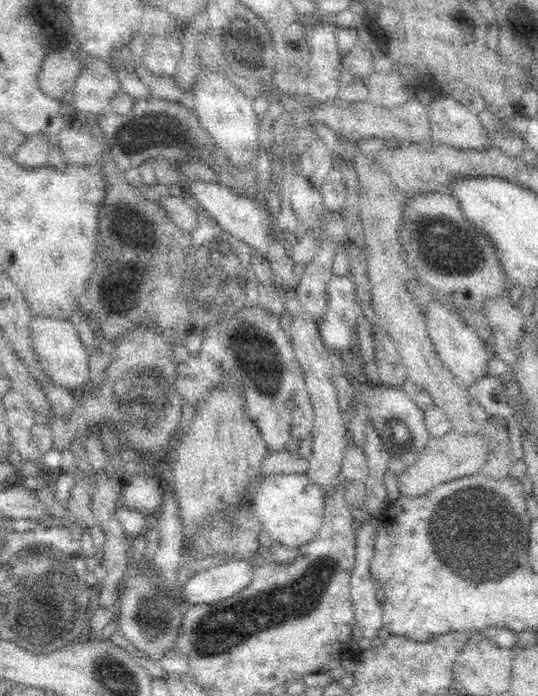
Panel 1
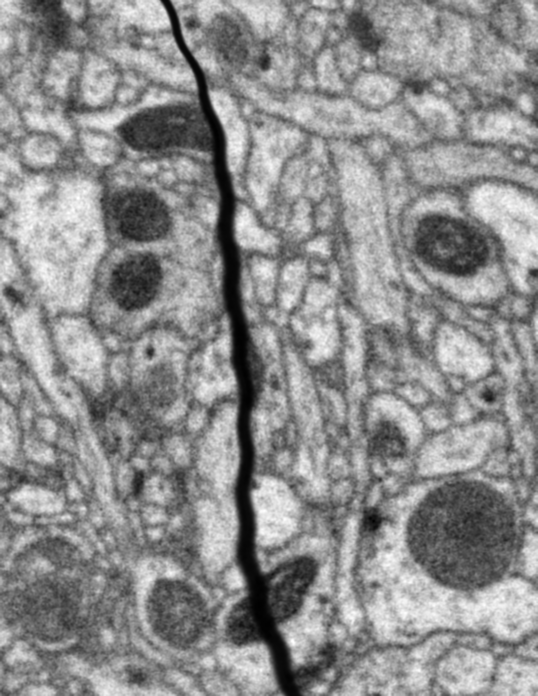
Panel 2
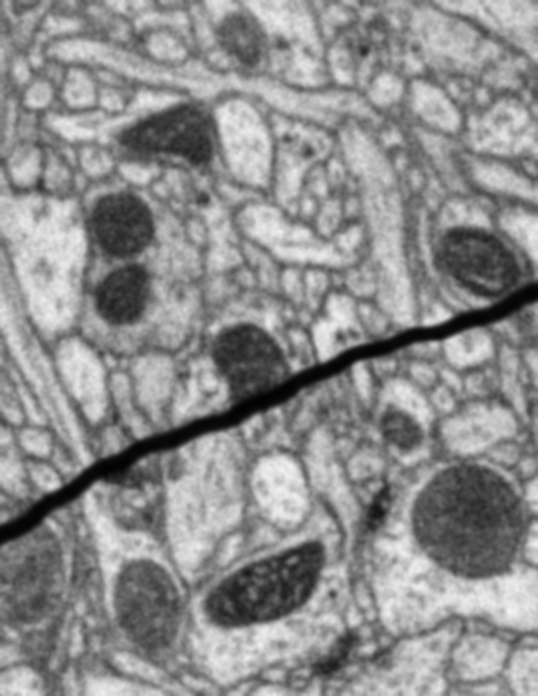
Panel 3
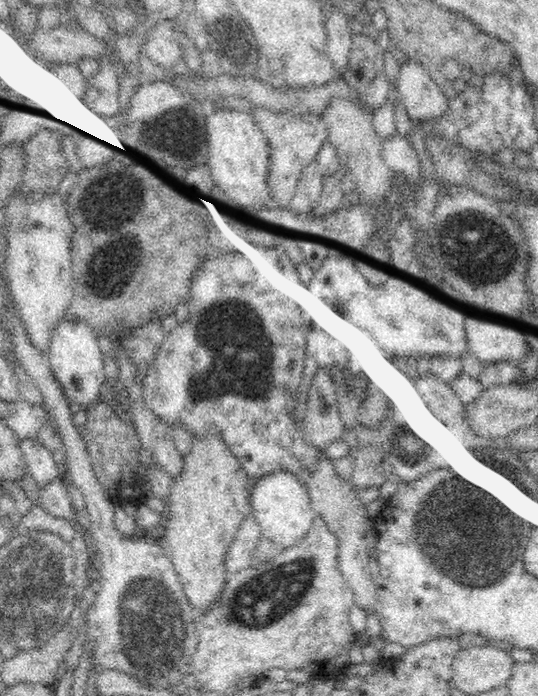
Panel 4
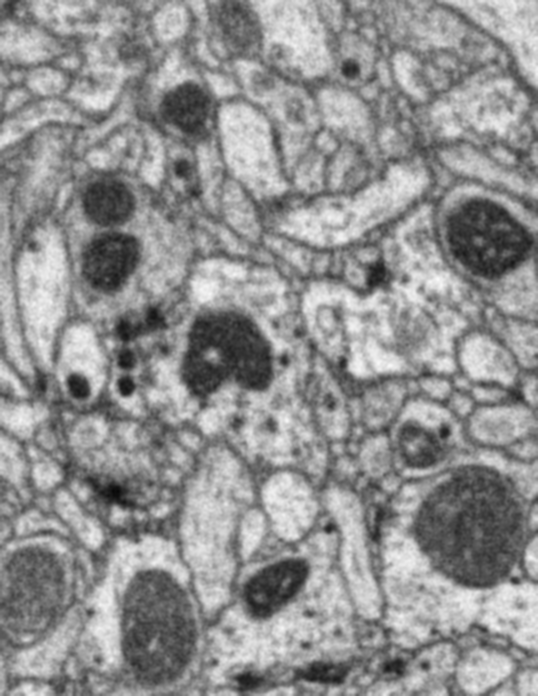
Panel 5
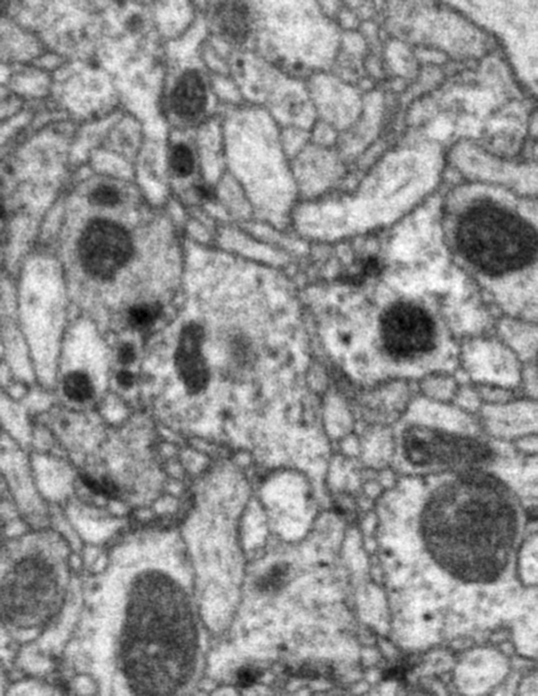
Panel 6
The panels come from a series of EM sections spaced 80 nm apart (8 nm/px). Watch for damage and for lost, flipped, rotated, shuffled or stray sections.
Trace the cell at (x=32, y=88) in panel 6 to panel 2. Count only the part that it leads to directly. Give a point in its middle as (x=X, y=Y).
(x=98, y=87)

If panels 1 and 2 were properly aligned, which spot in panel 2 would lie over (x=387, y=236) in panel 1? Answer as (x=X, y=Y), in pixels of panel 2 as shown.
(x=374, y=238)

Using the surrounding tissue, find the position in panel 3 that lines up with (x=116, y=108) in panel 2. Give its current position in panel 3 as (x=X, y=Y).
(x=107, y=116)

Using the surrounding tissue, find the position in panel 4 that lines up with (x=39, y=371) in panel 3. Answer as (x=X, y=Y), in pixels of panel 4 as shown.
(x=30, y=354)

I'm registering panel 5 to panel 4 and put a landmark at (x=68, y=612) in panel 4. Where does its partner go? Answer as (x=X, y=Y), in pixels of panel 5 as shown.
(x=71, y=611)

